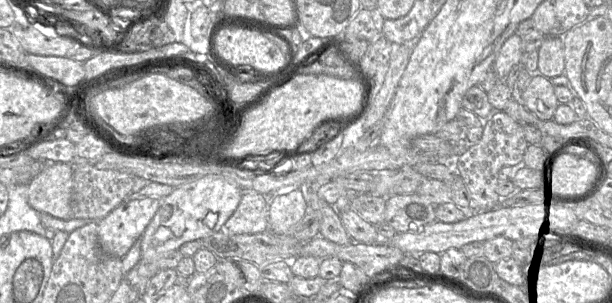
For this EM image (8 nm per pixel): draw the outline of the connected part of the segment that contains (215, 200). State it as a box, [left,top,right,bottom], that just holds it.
[139,175,242,262]

